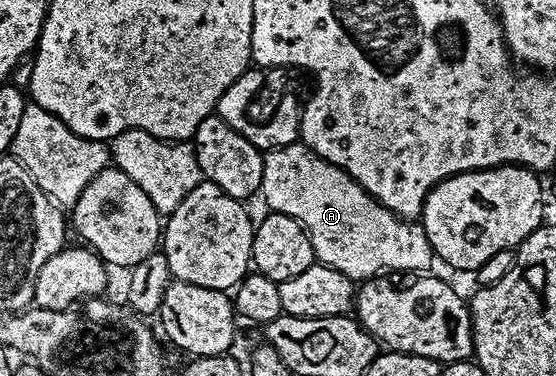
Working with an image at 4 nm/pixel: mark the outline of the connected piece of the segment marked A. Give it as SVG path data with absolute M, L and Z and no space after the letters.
M298 142L285 148L274 148L264 153L263 178L260 195L265 196L266 209L269 212L287 214L305 226L311 238L313 255L328 268L339 270L354 282L364 282L372 276L382 274L425 274L435 264L433 247L425 236L425 229L420 223L402 220L391 210L377 203L368 192L364 192L341 168L327 163L321 156L314 154L310 148Z

